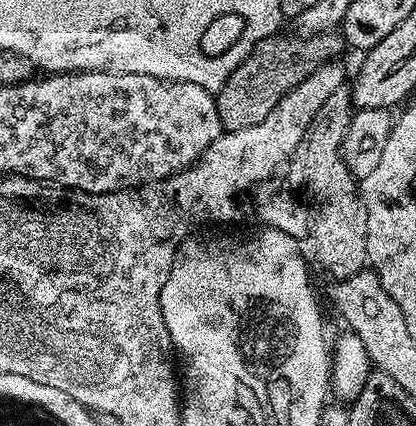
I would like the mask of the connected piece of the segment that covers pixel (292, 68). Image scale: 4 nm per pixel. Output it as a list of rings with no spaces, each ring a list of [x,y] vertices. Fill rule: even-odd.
[[[339,31],[318,33],[312,37],[283,36],[261,39],[261,43],[253,47],[251,54],[236,64],[229,79],[225,79],[225,83],[215,94],[217,113],[224,130],[236,133],[269,119],[269,111],[273,111],[273,107],[277,107],[277,103],[281,103],[281,99],[285,99],[285,95],[293,91],[293,87],[305,83],[305,79],[309,79],[309,75],[313,75],[317,67],[342,58],[343,49],[345,50],[343,35]]]

